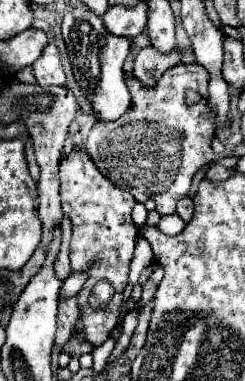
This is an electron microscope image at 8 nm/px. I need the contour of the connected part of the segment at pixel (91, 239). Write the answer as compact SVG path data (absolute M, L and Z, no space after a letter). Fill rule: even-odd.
M77 146L71 150L69 156L61 156L59 180L61 180L59 194L61 194L63 214L69 216L73 226L71 272L87 272L87 280L77 296L79 320L83 322L85 338L97 348L109 338L109 332L115 328L119 310L123 306L123 290L129 284L127 274L129 274L129 264L137 244L137 226L131 218L135 196L129 190L117 190L99 172L91 156ZM97 280L109 280L111 286L115 288L115 294L103 310L93 312L87 306L87 296Z

